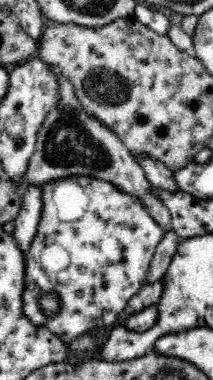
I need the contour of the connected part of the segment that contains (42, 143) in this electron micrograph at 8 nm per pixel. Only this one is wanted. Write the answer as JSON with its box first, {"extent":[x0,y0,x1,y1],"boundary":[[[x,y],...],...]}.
{"extent":[23,64,172,233],"boundary":[[[51,64],[51,72],[59,81],[59,101],[49,110],[38,134],[38,143],[23,179],[23,186],[28,183],[44,184],[61,178],[89,176],[113,182],[121,190],[135,195],[144,201],[153,219],[165,233],[172,231],[172,217],[169,209],[151,196],[151,183],[144,176],[142,167],[125,147],[123,141],[105,123],[99,122],[82,107],[71,81],[59,67]]]}

